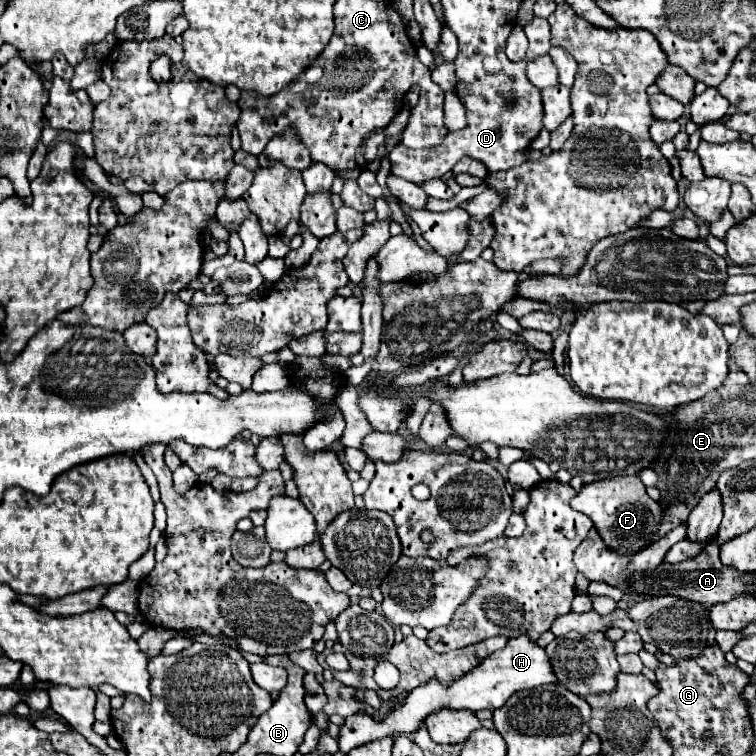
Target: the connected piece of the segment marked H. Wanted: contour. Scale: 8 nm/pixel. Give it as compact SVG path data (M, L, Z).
M518 636L518 638L510 638L508 644L490 654L490 658L486 658L478 668L474 668L474 672L458 678L454 684L450 684L450 688L444 688L438 680L430 680L426 686L420 686L416 690L412 690L412 694L404 700L404 702L396 702L392 712L384 718L384 720L374 720L368 714L352 714L346 718L346 722L340 728L340 750L342 752L350 752L356 746L368 744L372 740L378 738L386 738L392 736L394 732L408 732L412 734L414 730L420 728L422 720L440 708L466 708L472 712L478 710L496 710L500 706L506 704L506 700L518 692L518 690L526 690L526 688L536 688L542 684L556 684L558 678L552 670L552 664L546 656L546 650L542 646L538 646L536 642L532 642L526 636Z

